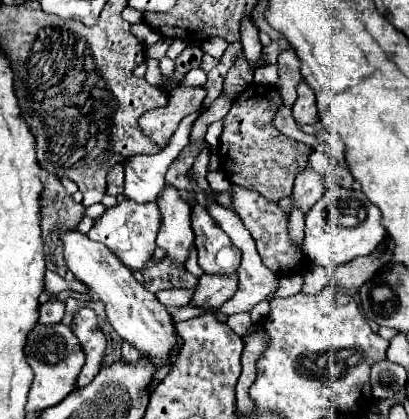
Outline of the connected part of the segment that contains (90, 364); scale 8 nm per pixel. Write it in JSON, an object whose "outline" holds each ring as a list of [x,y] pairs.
{"outline":[[[87,306],[81,308],[81,312],[77,312],[71,328],[73,328],[75,336],[81,340],[81,346],[85,352],[85,366],[77,378],[77,386],[87,386],[101,370],[101,360],[105,356],[107,338],[97,324],[95,310],[91,310]]]}

